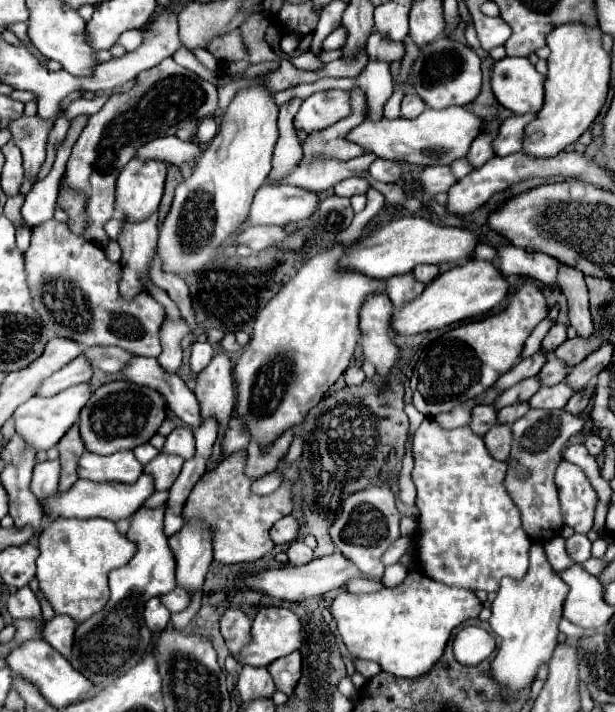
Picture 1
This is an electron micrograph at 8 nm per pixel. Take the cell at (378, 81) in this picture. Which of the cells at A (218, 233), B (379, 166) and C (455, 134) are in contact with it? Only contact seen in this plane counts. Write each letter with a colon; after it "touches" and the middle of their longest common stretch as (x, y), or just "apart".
A: touches (274, 99)
B: apart
C: touches (372, 119)

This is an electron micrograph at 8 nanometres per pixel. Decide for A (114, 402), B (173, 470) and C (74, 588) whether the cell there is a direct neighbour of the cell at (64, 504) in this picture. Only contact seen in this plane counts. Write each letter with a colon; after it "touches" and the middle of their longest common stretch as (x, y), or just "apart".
A: apart
B: touches (152, 478)
C: touches (85, 518)

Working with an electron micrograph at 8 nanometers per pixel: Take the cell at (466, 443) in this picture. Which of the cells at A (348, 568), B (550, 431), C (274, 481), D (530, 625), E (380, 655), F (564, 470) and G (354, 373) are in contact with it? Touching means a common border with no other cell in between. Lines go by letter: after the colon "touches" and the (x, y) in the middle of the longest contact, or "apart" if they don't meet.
A: apart
B: touches (516, 506)
C: apart
D: touches (525, 572)
E: touches (443, 582)
F: apart
G: apart

